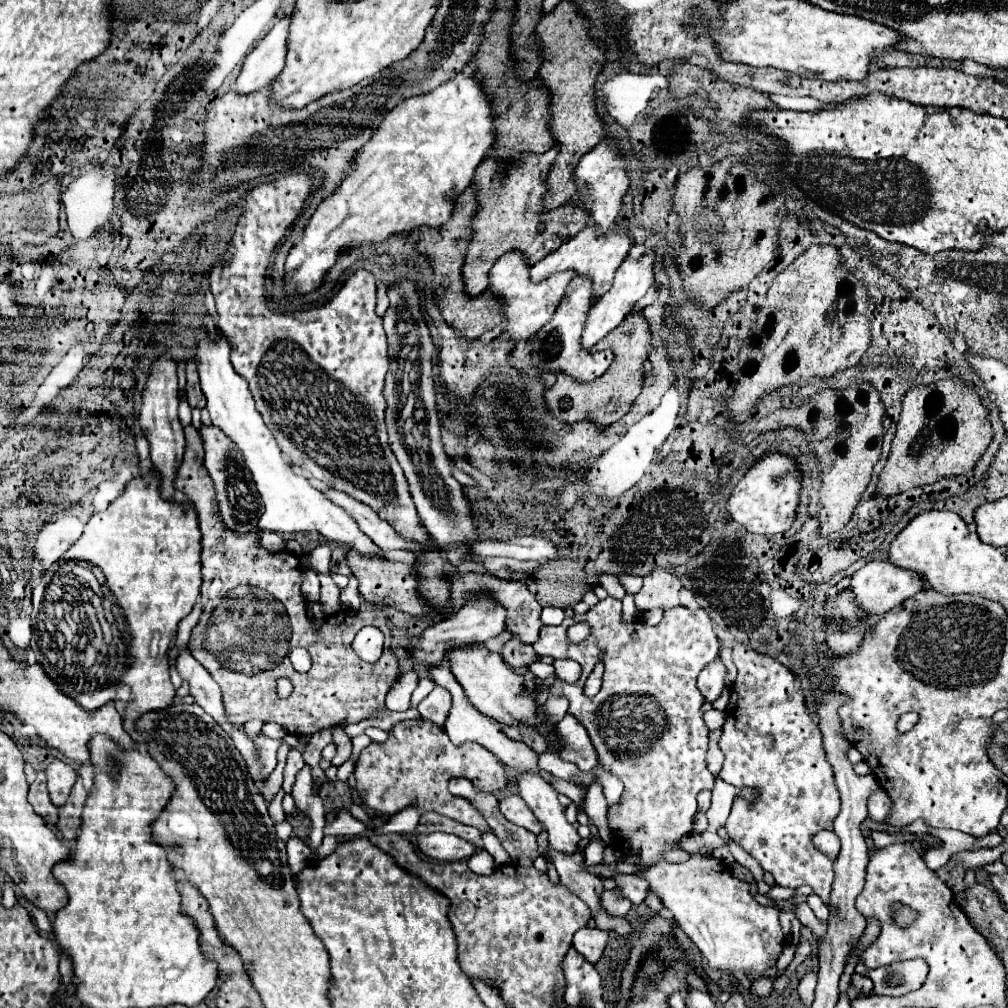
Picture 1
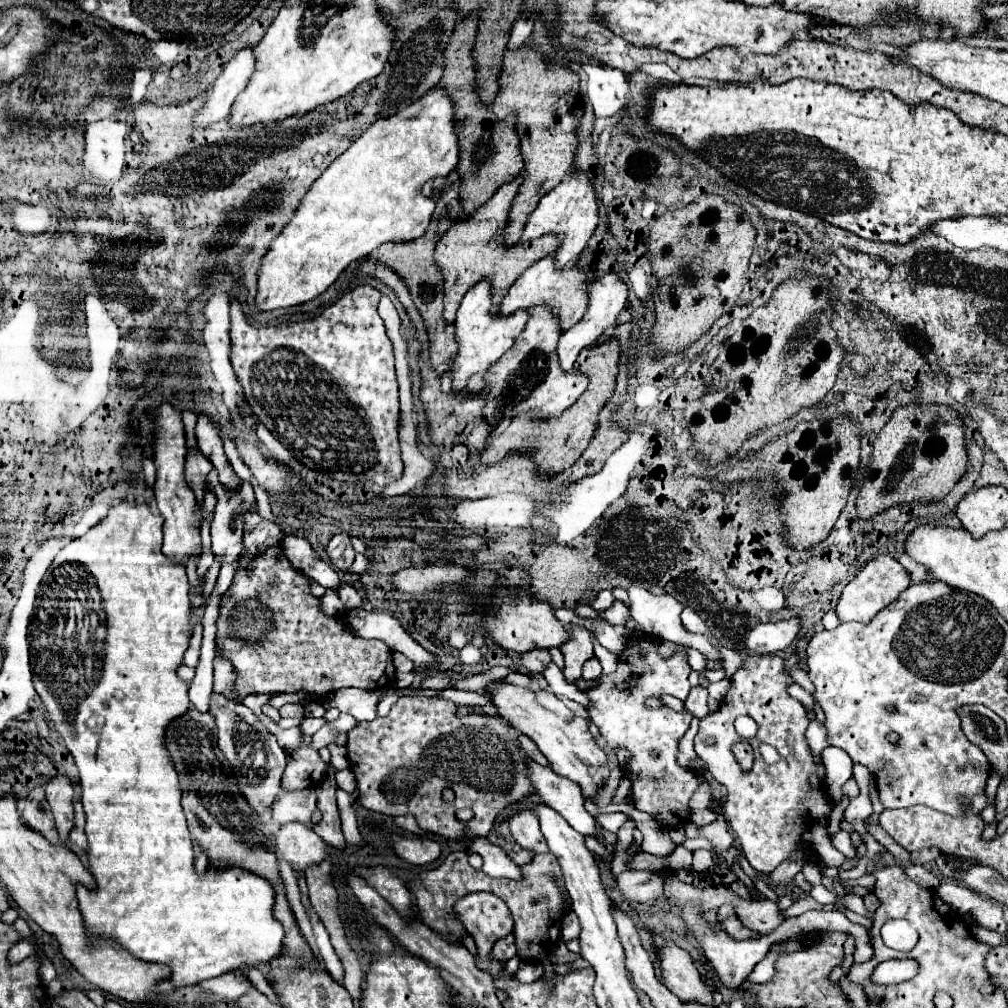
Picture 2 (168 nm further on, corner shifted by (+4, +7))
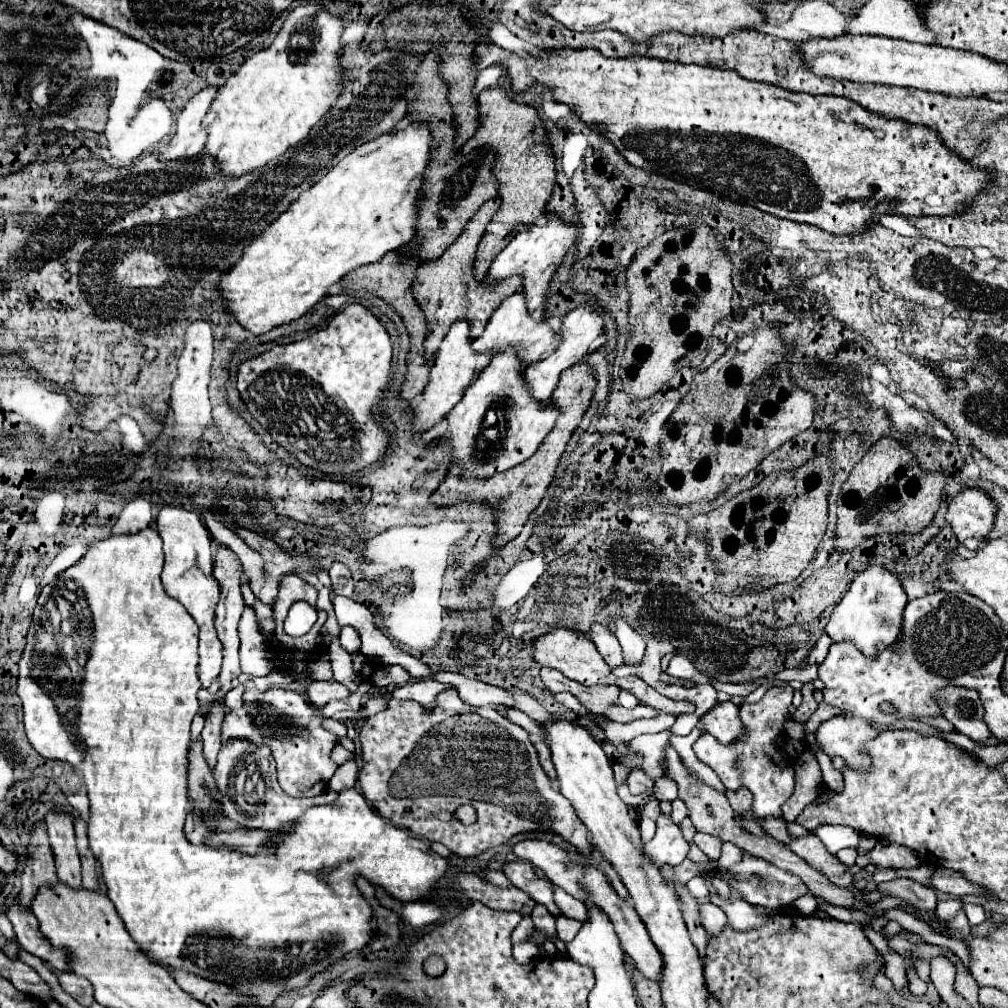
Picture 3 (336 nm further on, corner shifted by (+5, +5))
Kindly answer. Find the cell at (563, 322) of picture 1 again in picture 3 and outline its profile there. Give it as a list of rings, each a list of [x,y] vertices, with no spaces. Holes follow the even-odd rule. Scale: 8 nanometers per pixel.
[[[509,347],[507,351],[495,355],[491,363],[485,367],[485,371],[477,377],[477,381],[465,391],[463,399],[455,405],[455,409],[447,415],[449,429],[443,435],[443,439],[449,439],[453,443],[453,461],[461,467],[463,475],[467,477],[489,477],[499,471],[507,471],[509,467],[519,465],[523,459],[531,457],[537,447],[543,443],[545,435],[553,429],[555,421],[559,417],[559,407],[549,401],[537,401],[533,399],[527,383],[525,383],[525,367],[523,359],[519,359],[519,351],[515,347]]]

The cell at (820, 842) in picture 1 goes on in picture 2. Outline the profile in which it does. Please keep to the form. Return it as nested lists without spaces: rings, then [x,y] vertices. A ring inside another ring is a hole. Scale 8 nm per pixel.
[[[838,831],[838,833],[832,837],[832,845],[834,845],[846,859],[856,859],[856,847],[852,845],[850,833]]]

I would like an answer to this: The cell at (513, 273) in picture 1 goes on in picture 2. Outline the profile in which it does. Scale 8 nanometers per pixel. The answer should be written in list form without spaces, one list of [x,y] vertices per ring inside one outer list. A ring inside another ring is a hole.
[[[480,281],[476,283],[476,287],[472,287],[458,311],[456,311],[456,321],[454,321],[454,327],[456,327],[456,343],[458,343],[458,353],[456,357],[452,359],[452,365],[448,369],[448,375],[452,379],[452,391],[454,393],[460,393],[468,379],[476,373],[482,373],[486,371],[492,363],[496,363],[510,347],[512,347],[512,341],[516,341],[516,337],[520,335],[520,329],[524,329],[524,325],[528,323],[528,313],[514,313],[512,317],[500,317],[500,315],[490,315],[490,285],[488,281]]]

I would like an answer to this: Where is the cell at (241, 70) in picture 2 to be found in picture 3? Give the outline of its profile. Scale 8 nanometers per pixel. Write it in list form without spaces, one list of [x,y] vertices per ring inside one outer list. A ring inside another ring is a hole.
[[[205,87],[199,91],[183,109],[183,113],[177,119],[177,131],[169,139],[169,143],[161,151],[161,159],[179,159],[179,157],[193,157],[203,151],[203,143],[207,141],[207,131],[203,131],[203,117],[207,115],[211,103],[215,101],[215,95],[219,93],[219,87]]]

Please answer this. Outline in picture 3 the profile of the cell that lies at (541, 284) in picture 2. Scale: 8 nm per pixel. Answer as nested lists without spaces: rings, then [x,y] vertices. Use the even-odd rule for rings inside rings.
[[[515,293],[499,305],[499,309],[489,319],[483,335],[475,339],[475,351],[501,353],[507,347],[517,347],[521,351],[525,365],[531,365],[535,361],[549,357],[561,341],[561,335],[551,327],[551,323],[545,317],[537,317],[537,313],[527,311],[527,299],[523,299],[523,293]]]

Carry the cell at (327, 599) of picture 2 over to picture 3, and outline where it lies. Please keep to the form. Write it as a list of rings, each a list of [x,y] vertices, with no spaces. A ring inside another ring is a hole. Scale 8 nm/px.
[[[333,637],[327,651],[331,657],[331,669],[333,669],[333,679],[337,679],[339,683],[343,683],[349,691],[355,691],[357,685],[361,683],[361,679],[357,677],[357,673],[353,671],[353,657],[349,651],[345,651],[341,647],[341,643],[337,641],[339,637]]]

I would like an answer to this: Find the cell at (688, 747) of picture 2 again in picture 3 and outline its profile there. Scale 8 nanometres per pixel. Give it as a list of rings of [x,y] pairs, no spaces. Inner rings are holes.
[[[667,775],[657,779],[655,781],[655,787],[653,787],[653,793],[659,801],[673,801],[677,797],[677,787],[675,787],[675,781],[667,781]]]

